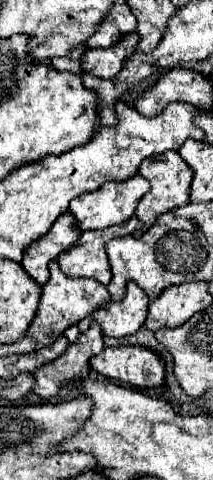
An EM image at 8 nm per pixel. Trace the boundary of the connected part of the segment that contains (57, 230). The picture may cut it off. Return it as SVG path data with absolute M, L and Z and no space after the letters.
M64 212L40 240L34 240L26 248L22 260L24 270L36 280L36 284L44 286L50 276L48 262L54 260L66 248L72 248L78 242L78 236L80 236L78 224L74 224L74 218L70 218L68 212Z

